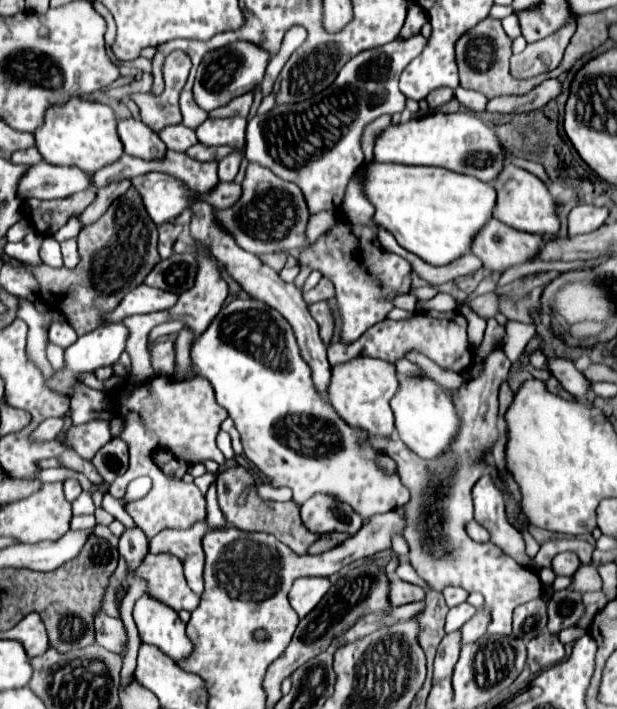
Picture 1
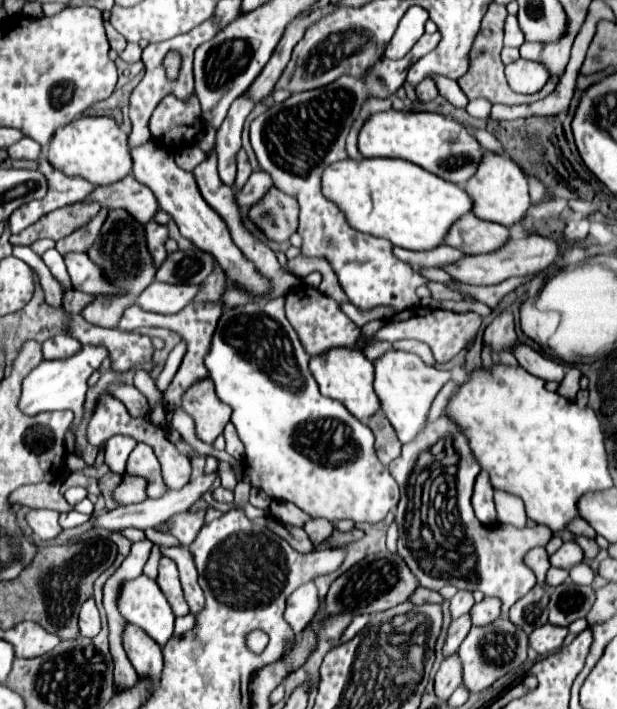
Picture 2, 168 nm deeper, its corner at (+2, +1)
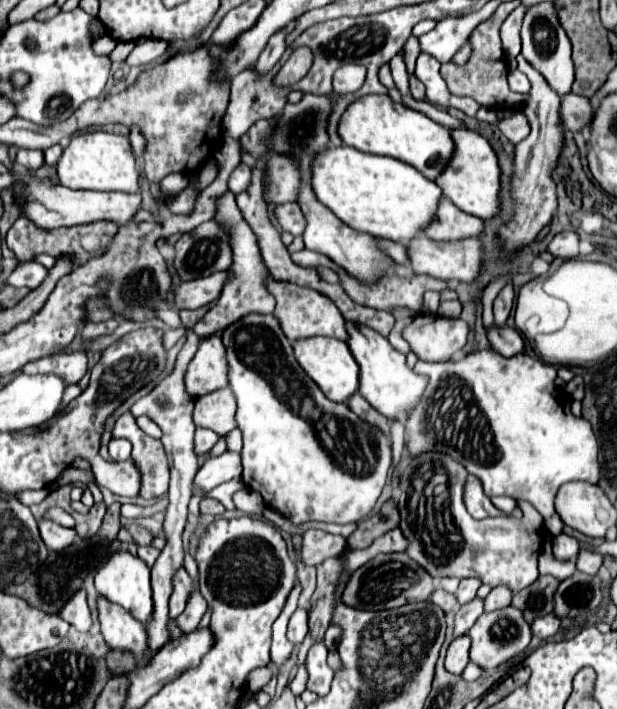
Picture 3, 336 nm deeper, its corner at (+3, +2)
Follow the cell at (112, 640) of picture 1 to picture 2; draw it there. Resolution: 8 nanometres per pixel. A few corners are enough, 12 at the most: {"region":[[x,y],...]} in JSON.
{"region":[[90,597],[80,609],[80,635],[100,633],[100,613]]}

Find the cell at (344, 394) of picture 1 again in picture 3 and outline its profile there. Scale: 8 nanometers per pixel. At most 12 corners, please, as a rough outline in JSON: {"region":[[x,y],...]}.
{"region":[[343,340],[293,342],[305,374],[333,402],[359,388],[359,366]]}

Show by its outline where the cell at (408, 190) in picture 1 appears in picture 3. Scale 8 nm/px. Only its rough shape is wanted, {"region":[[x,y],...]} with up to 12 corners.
{"region":[[349,146],[311,162],[343,224],[407,244],[441,190],[389,156]]}

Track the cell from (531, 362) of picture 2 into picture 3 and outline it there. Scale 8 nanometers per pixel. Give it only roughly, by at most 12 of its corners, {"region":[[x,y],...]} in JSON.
{"region":[[509,326],[487,330],[491,348],[515,356],[525,348],[521,334]]}

